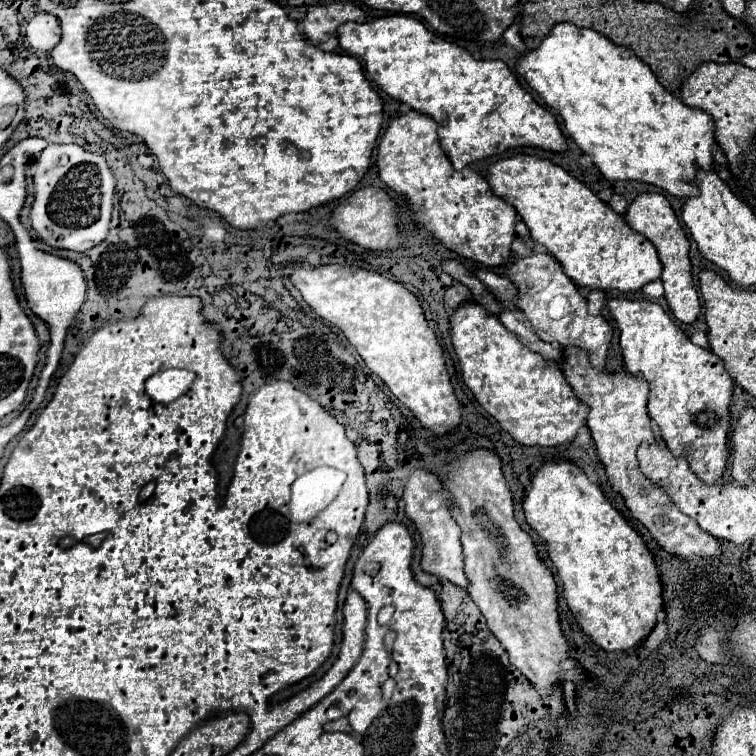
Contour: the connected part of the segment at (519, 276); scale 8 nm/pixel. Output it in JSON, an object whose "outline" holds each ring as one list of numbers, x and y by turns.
{"outline":[[533,254,517,258,507,266,507,278,519,288,517,304,531,322,535,334,545,342,557,342,563,348,577,346,589,354,589,362,595,370,605,370,605,358,609,340,613,336,611,326,603,316,589,316,587,300,579,294,577,286,563,272,561,264,551,254]]}

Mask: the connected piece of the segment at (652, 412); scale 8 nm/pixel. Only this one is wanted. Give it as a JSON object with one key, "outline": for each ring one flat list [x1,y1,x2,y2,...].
{"outline":[[615,298,609,302,609,310,621,330,625,368,641,374,649,384,649,416,659,426,667,448,675,456,685,456,703,484,717,484,729,460,729,404,735,384,723,360,711,350,695,346,657,302]]}

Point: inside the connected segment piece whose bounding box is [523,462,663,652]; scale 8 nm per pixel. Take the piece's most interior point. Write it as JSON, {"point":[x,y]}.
{"point":[610,581]}

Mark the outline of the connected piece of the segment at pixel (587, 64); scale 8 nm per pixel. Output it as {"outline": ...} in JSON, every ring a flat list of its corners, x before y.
{"outline":[[567,22,557,24,537,50,519,60,517,70,527,84,561,114,567,134,593,158,607,180,637,180,659,186,671,196,691,198,697,196,697,188,691,184,697,170,713,170,713,148,717,146,713,118,703,110,685,106,669,94,657,82,651,68,629,48,615,46,599,32,577,28]]}

